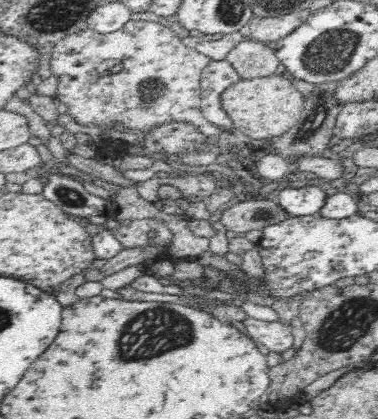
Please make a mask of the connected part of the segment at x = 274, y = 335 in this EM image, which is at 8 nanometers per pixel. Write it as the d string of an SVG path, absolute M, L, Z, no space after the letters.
M249 317L243 322L250 337L264 344L271 352L282 354L293 346L293 335L289 324L281 320L270 322Z

